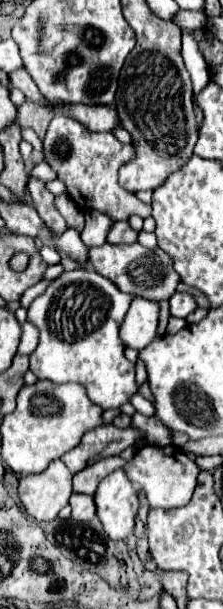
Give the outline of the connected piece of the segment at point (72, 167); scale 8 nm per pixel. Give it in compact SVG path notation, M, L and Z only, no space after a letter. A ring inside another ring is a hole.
M55 114L43 140L43 154L45 162L55 170L57 178L65 184L69 198L83 212L99 210L107 216L113 216L113 220L127 220L133 214L147 218L151 214L151 206L145 206L135 194L123 190L117 182L119 168L127 160L135 158L135 148L131 144L121 144L113 132L93 134L77 120L71 120L63 114Z

